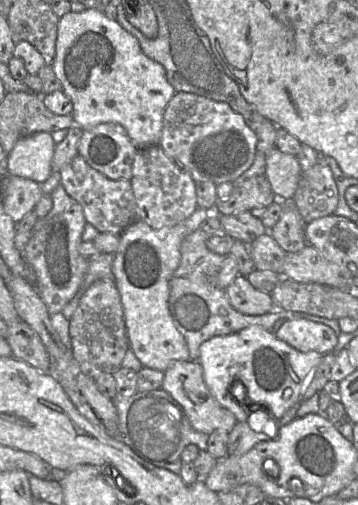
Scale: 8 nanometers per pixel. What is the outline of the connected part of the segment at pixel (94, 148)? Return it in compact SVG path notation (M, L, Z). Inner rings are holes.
M101 123L83 131L78 155L112 180L131 180L137 147L126 129L117 123Z

